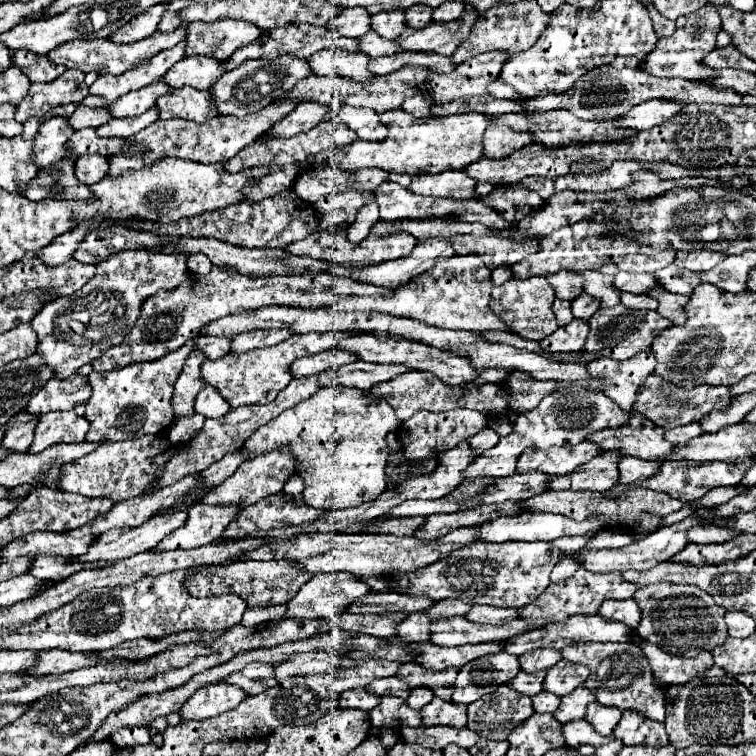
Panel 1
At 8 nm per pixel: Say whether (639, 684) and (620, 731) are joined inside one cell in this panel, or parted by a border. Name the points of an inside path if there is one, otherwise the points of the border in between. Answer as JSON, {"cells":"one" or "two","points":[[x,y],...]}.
{"cells":"two","points":[[623,711],[635,710],[636,712],[641,712],[644,716],[647,716],[649,719],[657,720],[658,722],[664,723]]}

